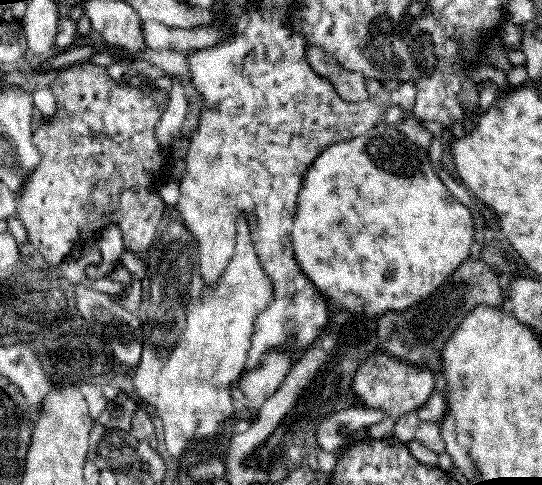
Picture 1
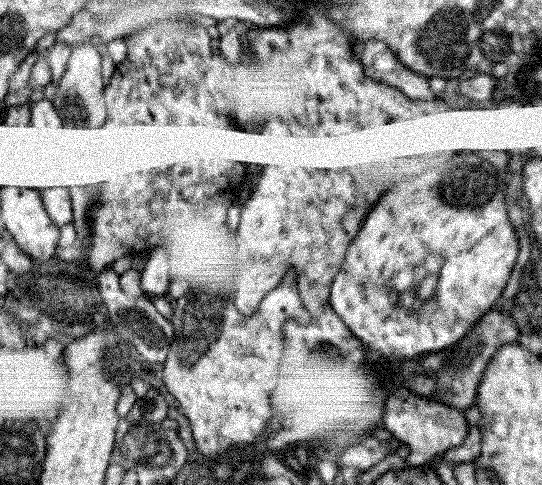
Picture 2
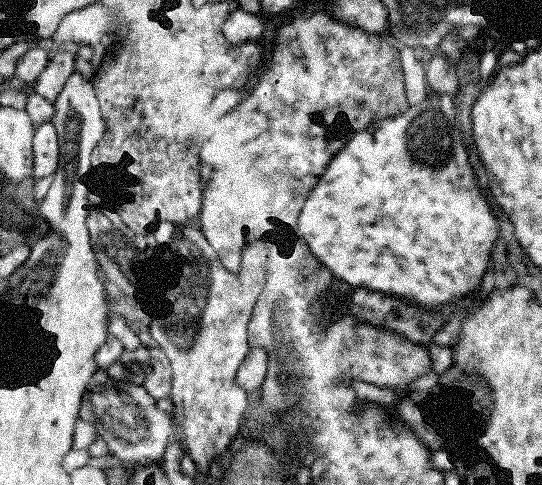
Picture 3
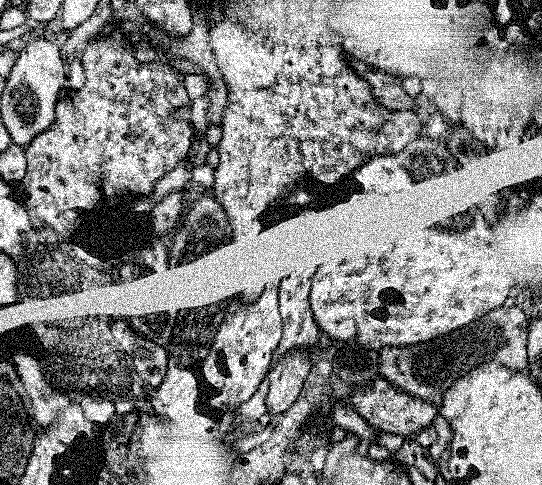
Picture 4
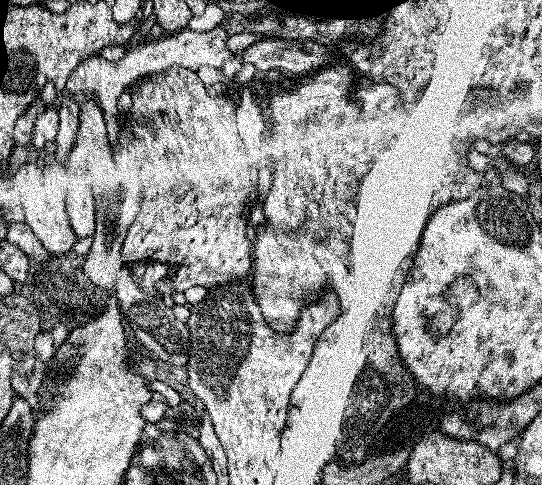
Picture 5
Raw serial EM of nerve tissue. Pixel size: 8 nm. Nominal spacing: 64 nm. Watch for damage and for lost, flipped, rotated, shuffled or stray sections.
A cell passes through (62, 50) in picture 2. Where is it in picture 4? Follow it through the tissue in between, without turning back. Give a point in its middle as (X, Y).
(5, 58)

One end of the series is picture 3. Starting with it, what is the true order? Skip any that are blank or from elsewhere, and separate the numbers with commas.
3, 5, 2, 1, 4

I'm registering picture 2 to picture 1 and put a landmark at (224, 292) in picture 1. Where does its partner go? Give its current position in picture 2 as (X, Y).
(258, 313)

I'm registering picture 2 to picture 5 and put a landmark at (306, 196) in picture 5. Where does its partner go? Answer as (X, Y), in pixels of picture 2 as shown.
(313, 198)

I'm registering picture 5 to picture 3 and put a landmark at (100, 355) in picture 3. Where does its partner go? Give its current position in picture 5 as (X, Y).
(154, 411)

